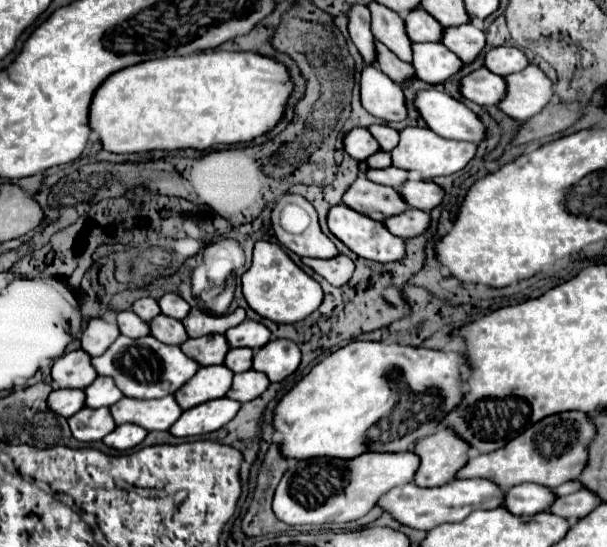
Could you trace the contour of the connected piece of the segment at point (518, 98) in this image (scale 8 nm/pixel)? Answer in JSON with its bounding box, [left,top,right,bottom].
[498,65,552,121]

